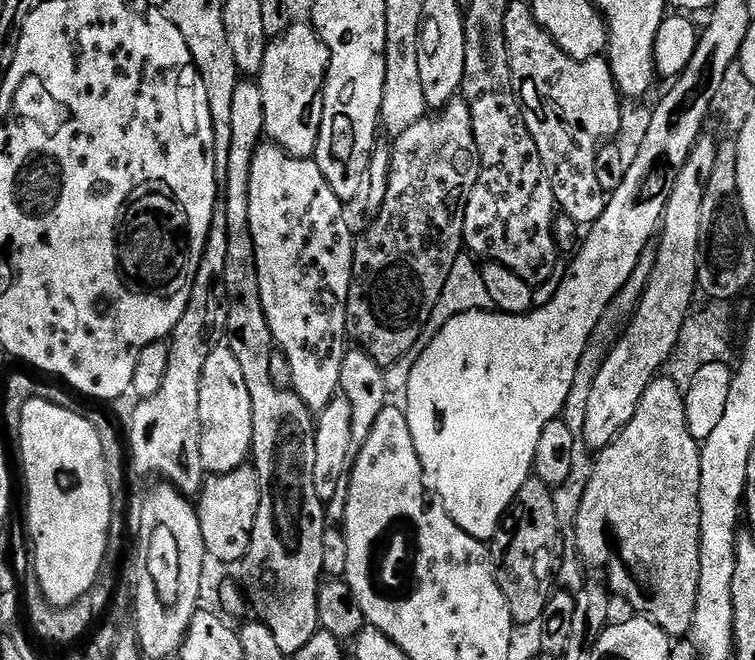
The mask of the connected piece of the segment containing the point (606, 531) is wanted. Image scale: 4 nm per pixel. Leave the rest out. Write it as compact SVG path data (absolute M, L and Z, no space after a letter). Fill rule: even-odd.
M667 374L657 375L646 386L646 394L638 402L638 410L634 410L634 418L630 418L627 426L621 430L616 440L611 440L595 457L592 465L592 476L586 486L585 494L578 508L576 522L577 550L584 564L589 569L604 568L602 573L609 589L617 597L628 600L632 608L637 608L641 617L653 620L670 638L684 638L691 633L694 622L694 610L698 602L698 578L702 570L698 562L700 557L700 535L702 534L702 518L700 517L700 483L702 482L702 462L700 461L700 444L690 434L686 426L686 406L684 405L685 389L682 389L672 381ZM668 572L680 576L677 580L668 580Z

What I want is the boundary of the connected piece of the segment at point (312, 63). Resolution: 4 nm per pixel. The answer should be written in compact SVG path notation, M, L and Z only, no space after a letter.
M293 22L269 43L258 83L264 107L264 135L271 143L300 160L315 157L324 113L324 77L330 50L311 23Z

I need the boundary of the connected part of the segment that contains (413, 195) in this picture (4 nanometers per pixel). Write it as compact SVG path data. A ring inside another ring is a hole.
M457 94L439 114L425 114L418 122L414 122L414 126L410 126L404 132L399 133L393 140L396 141L390 144L392 157L390 158L386 198L382 202L380 211L375 213L373 220L376 221L361 236L359 233L358 239L355 241L352 249L352 281L350 282L350 294L348 295L347 335L349 337L353 336L356 339L353 341L363 348L366 354L370 354L370 358L374 358L374 362L378 362L381 366L398 362L398 358L402 358L406 354L406 350L410 350L410 346L414 346L414 342L418 342L418 334L422 334L422 326L426 326L426 322L442 294L442 286L446 286L446 278L450 278L450 266L454 266L454 262L462 255L462 249L464 248L464 211L468 205L470 194L478 182L478 174L480 173L480 155L474 138L474 122L470 118L470 106L464 101L463 95Z

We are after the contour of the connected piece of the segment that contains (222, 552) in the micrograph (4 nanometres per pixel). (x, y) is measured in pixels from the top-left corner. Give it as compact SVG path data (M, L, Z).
M245 466L221 476L209 475L198 497L196 513L202 526L205 553L224 564L239 565L250 546L254 522L258 518L260 483L255 467Z

